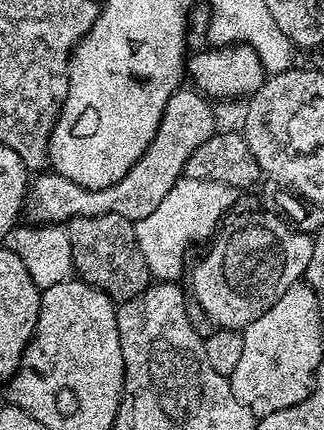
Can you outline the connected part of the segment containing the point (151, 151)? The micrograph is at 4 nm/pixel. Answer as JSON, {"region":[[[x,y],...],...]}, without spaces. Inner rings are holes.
{"region":[[[182,86],[171,94],[167,106],[163,110],[163,118],[159,122],[159,130],[147,146],[143,158],[123,174],[115,186],[100,188],[94,192],[79,186],[58,172],[42,171],[32,177],[27,193],[27,212],[37,222],[68,222],[80,216],[98,216],[99,214],[119,214],[131,221],[147,218],[159,207],[159,202],[175,186],[177,180],[182,179],[187,158],[198,146],[203,146],[207,138],[218,131],[219,124],[213,117],[214,105],[202,93],[189,86]]]}

